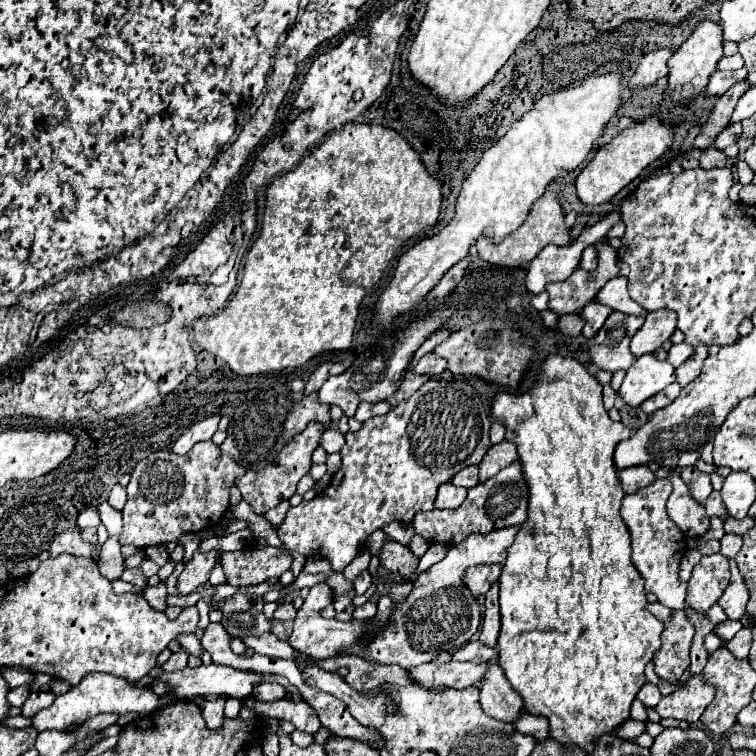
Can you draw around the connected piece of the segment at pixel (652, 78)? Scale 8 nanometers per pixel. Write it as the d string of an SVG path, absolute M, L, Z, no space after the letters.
M660 48L654 52L648 52L642 62L638 64L634 76L630 78L632 84L636 84L638 88L646 88L650 84L656 84L660 78L668 76L668 58L674 54L674 48Z

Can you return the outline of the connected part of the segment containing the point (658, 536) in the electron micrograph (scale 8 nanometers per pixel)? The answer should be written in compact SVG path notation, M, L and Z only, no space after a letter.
M656 480L654 484L638 490L636 494L624 496L622 500L622 518L624 524L630 530L630 544L632 544L632 562L636 570L642 574L646 580L646 592L654 592L658 596L658 602L684 610L688 608L686 604L686 584L678 576L678 566L680 560L686 552L686 540L682 530L668 518L666 512L666 500L670 498L670 480Z

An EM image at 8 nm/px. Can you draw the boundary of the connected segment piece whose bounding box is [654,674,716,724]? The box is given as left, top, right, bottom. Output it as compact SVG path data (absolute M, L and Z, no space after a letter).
M694 676L686 686L676 688L676 692L668 698L662 698L654 708L660 718L676 718L688 724L696 724L706 710L706 706L714 700L714 686L702 682L702 676Z

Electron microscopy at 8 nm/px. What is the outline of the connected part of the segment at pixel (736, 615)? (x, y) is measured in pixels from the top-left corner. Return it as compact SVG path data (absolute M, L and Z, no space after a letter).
M730 560L730 572L732 572L732 578L730 578L730 584L728 588L724 590L724 594L720 596L718 604L722 606L722 610L726 612L726 616L730 620L740 620L742 614L746 612L746 602L748 602L748 590L746 590L746 584L744 584L744 578L736 566L734 560Z

